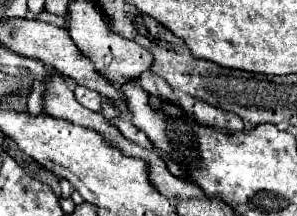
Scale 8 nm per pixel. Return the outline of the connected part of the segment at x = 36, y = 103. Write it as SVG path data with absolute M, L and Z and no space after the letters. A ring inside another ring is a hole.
M35 80L32 84L32 92L27 102L27 111L33 115L45 113L43 104L43 87L38 80Z

